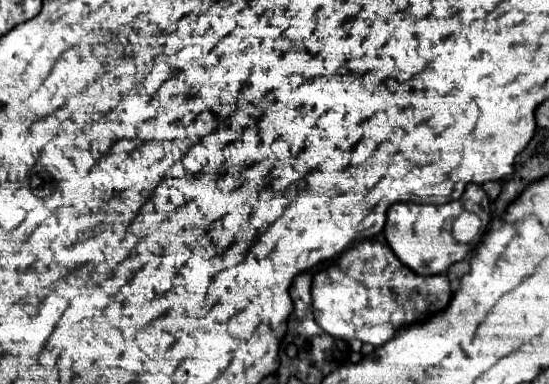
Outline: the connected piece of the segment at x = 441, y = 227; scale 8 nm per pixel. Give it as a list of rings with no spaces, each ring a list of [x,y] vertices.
[[[469,183],[463,197],[447,203],[447,205],[435,205],[435,207],[419,207],[415,203],[395,203],[387,211],[387,223],[385,223],[385,239],[397,259],[407,265],[417,275],[441,275],[445,273],[453,263],[461,261],[469,251],[471,245],[457,243],[451,235],[451,223],[455,217],[459,217],[463,211],[471,211],[481,217],[482,225],[487,227],[491,221],[491,201],[481,185]]]

